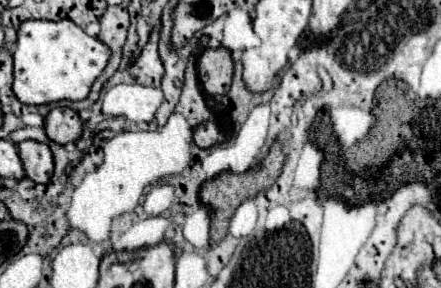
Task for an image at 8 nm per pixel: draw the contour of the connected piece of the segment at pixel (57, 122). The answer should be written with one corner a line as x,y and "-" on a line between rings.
56,107
46,117
46,135
58,145
66,145
70,141
78,141
82,135
84,121
76,111
68,107

